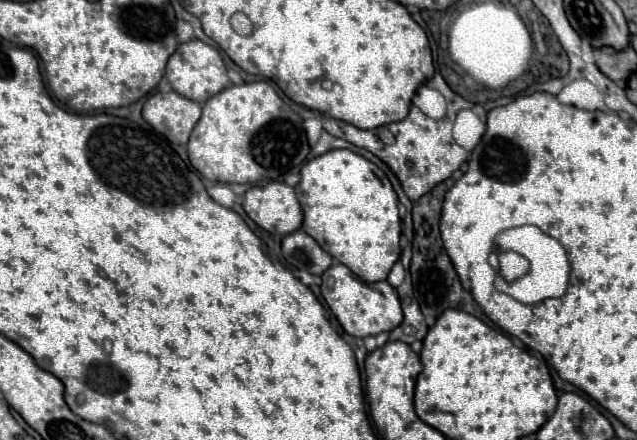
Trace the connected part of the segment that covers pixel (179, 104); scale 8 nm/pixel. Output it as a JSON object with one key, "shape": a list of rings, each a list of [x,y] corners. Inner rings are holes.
{"shape":[[[169,91],[169,93],[153,93],[147,97],[147,101],[143,103],[143,119],[161,135],[165,135],[171,143],[187,143],[189,135],[191,135],[191,129],[195,127],[195,123],[199,121],[201,117],[201,105],[175,93],[175,91]]]}

